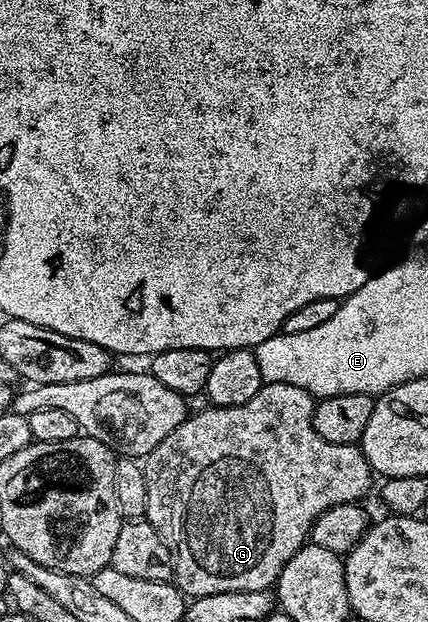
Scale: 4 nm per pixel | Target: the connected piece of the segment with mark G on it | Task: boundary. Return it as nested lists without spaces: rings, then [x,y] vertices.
[[[265,383],[261,385],[258,395],[254,395],[254,399],[249,399],[246,403],[238,403],[234,407],[207,407],[201,413],[193,412],[178,427],[174,427],[174,431],[170,431],[170,435],[166,435],[166,439],[162,439],[162,443],[158,443],[158,447],[154,447],[154,451],[150,451],[148,456],[143,458],[144,474],[146,475],[146,519],[154,527],[154,531],[158,531],[160,540],[166,543],[166,547],[172,553],[172,576],[174,584],[185,598],[195,599],[197,597],[205,597],[206,595],[218,595],[219,593],[233,593],[234,591],[262,591],[263,589],[271,590],[275,586],[277,579],[280,578],[282,567],[286,567],[286,563],[290,563],[290,559],[302,548],[309,540],[312,525],[318,519],[318,515],[322,515],[324,511],[330,507],[338,507],[342,503],[350,503],[351,501],[359,502],[360,496],[367,491],[372,485],[374,474],[368,461],[364,457],[364,452],[360,450],[359,444],[354,445],[335,445],[334,443],[326,443],[326,439],[322,439],[322,435],[318,435],[318,431],[314,431],[314,423],[312,416],[316,410],[316,401],[311,393],[307,393],[302,387],[294,387],[290,383]]]

